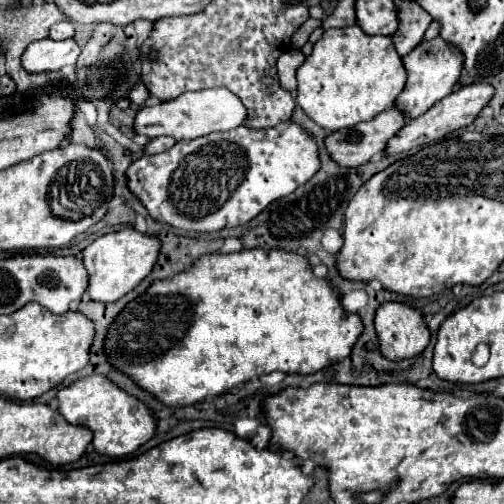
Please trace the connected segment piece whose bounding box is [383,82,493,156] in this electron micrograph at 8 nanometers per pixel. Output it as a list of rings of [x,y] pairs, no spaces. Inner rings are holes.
[[[471,84],[471,86],[463,86],[459,88],[457,92],[451,92],[449,96],[445,96],[443,100],[439,100],[433,108],[429,108],[425,114],[417,116],[415,120],[407,120],[405,126],[387,142],[383,154],[385,156],[395,156],[395,154],[401,154],[401,152],[407,152],[415,146],[423,146],[423,144],[431,144],[431,142],[437,142],[441,140],[445,134],[453,132],[453,130],[459,130],[459,128],[465,128],[469,126],[477,114],[481,112],[481,108],[489,102],[489,98],[493,98],[493,88],[489,84]]]

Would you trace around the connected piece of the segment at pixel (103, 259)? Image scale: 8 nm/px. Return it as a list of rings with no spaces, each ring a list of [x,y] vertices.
[[[131,226],[119,232],[105,234],[91,242],[87,248],[81,250],[81,260],[89,274],[87,296],[95,302],[115,302],[131,292],[153,270],[153,260],[157,260],[157,248],[161,248],[161,244],[157,244],[155,236],[141,234]]]

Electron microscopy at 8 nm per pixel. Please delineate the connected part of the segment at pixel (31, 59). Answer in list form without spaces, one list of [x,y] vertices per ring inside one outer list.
[[[43,38],[29,44],[29,48],[21,56],[21,66],[31,74],[61,70],[65,66],[75,66],[79,54],[81,54],[81,48],[73,38],[65,42]]]

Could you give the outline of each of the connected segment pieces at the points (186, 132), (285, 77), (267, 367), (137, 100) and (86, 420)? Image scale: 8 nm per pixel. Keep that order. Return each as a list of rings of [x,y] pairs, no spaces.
[[[211,88],[211,90],[185,92],[169,102],[141,108],[135,116],[133,130],[135,134],[147,138],[169,136],[175,140],[193,140],[217,130],[233,130],[245,122],[245,116],[247,116],[247,108],[233,92],[229,92],[227,88]]]
[[[287,50],[281,54],[279,62],[277,62],[277,70],[279,70],[279,80],[281,80],[281,86],[289,92],[295,94],[295,88],[297,88],[297,80],[295,80],[295,72],[297,68],[303,64],[305,56],[301,50]]]
[[[253,248],[233,254],[205,254],[189,270],[151,282],[145,294],[131,300],[111,322],[103,352],[115,370],[129,376],[141,390],[153,394],[165,406],[191,406],[275,370],[315,374],[347,358],[361,332],[361,318],[341,308],[339,296],[327,280],[313,276],[305,256]]]
[[[135,82],[135,84],[129,86],[129,100],[131,100],[131,104],[143,106],[147,96],[149,96],[149,92],[147,92],[147,88],[141,82]]]
[[[87,376],[75,380],[71,386],[61,388],[57,392],[57,412],[69,422],[77,426],[85,426],[93,432],[93,448],[97,454],[107,454],[111,458],[121,458],[133,454],[141,444],[145,444],[155,434],[155,418],[151,410],[129,396],[115,384],[111,384],[105,376]]]

